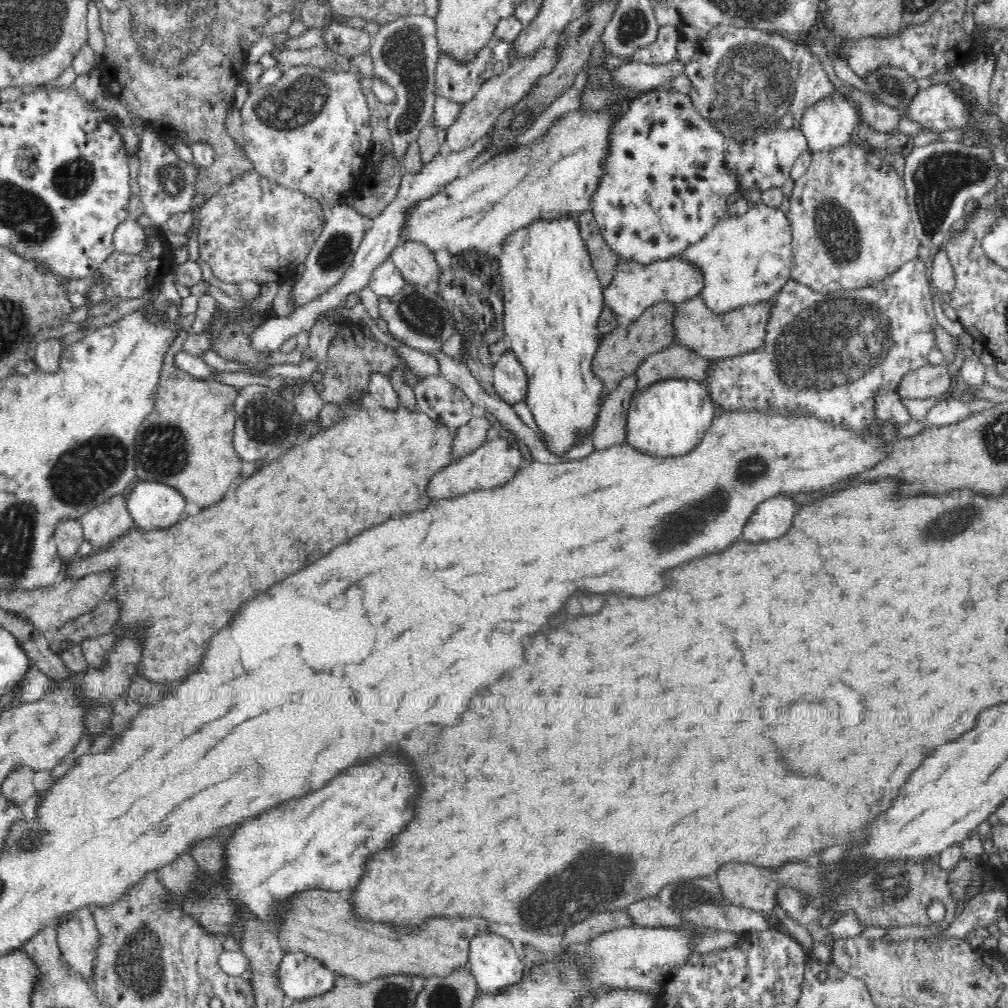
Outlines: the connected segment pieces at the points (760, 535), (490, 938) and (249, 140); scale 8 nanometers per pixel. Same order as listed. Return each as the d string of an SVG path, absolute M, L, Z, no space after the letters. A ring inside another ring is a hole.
M776 496L772 500L762 502L756 508L756 514L750 518L748 526L744 526L744 536L750 542L780 538L792 526L792 518L796 514L793 497Z
M487 929L478 930L469 940L469 951L467 965L477 982L480 991L497 993L510 983L519 983L522 975L526 972L525 964L522 962L521 953L514 948L513 943Z
M312 65L286 66L275 83L252 91L240 108L250 168L312 197L326 213L330 208L343 204L351 192L352 180L361 176L359 167L368 159L372 148L370 110L364 96L353 69L334 72Z

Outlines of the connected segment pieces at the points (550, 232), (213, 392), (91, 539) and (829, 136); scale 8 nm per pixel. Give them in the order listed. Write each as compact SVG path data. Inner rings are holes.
M562 218L555 219L554 221L537 221L526 229L518 230L504 242L503 248L500 250L500 254L496 260L498 262L498 270L503 288L505 336L508 336L510 339L510 343L512 343L511 350L517 356L519 363L524 367L527 376L526 404L528 404L528 408L531 410L534 422L538 425L538 430L542 432L542 440L544 440L543 445L545 448L548 449L550 454L554 454L554 456L564 456L572 448L582 446L586 440L591 439L603 398L602 390L604 390L604 381L592 369L592 360L594 360L594 356L598 352L598 346L601 345L603 340L602 336L600 336L600 330L598 330L598 320L600 320L600 314L602 314L605 303L602 283L591 264L591 258L585 247L579 222L576 219Z
M174 353L164 358L160 386L152 414L140 424L135 438L135 473L141 480L156 481L178 491L186 502L208 508L222 500L246 465L234 450L234 386L202 382L174 363Z
M118 495L104 501L78 518L83 530L83 537L95 550L103 549L121 537L124 533L135 529L127 508L125 496Z
M833 84L833 91L829 95L818 99L818 102L805 110L799 126L802 127L802 131L806 135L808 150L812 154L816 154L818 151L828 151L848 144L854 130L862 122L861 119L862 115L860 115L856 104L844 94L838 85Z

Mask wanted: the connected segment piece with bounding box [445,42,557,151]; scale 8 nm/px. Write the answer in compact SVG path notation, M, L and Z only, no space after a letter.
M552 42L544 50L536 52L535 56L528 56L524 60L514 61L507 70L502 70L498 76L492 77L480 87L480 90L472 97L472 100L461 105L454 122L447 126L445 141L452 151L461 151L472 146L481 136L484 136L490 128L495 126L499 116L516 101L519 101L533 85L538 75L549 73L557 56L555 56L556 44Z

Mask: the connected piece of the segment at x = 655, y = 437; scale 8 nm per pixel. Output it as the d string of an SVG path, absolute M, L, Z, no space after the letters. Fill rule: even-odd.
M664 379L642 389L631 399L626 422L627 441L644 453L683 455L701 441L717 413L706 383L696 379Z

